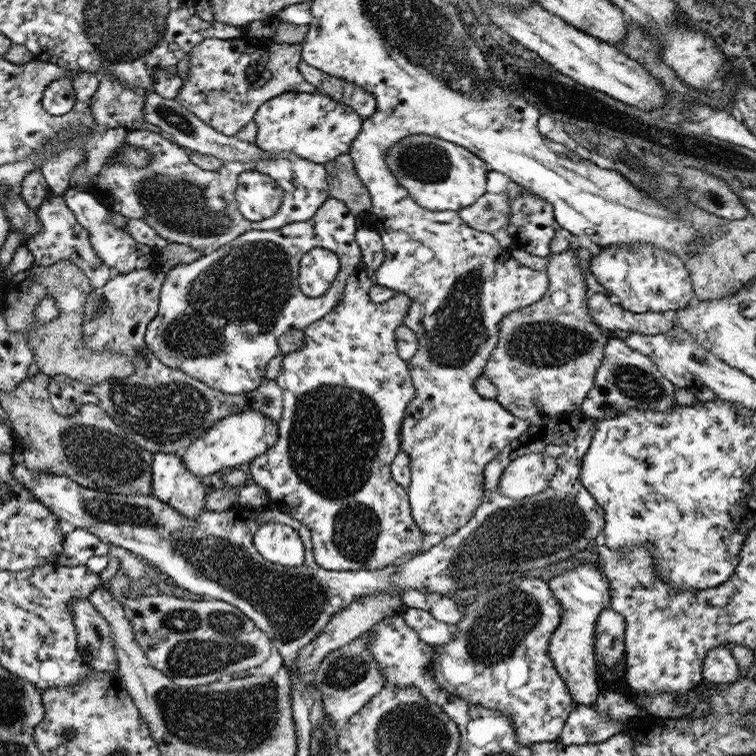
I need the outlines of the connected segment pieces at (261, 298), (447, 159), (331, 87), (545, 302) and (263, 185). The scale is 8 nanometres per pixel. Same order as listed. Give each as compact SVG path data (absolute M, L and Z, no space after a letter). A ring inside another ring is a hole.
M329 196L326 199L326 202L323 202L322 206L316 211L316 214L306 222L293 222L292 224L288 224L283 226L283 228L278 228L276 230L262 230L257 227L254 230L249 230L248 232L237 236L234 241L217 248L217 250L209 252L207 255L202 256L202 258L198 258L195 262L181 263L174 266L174 268L165 274L164 285L162 286L158 297L158 314L156 314L152 322L148 324L145 332L145 341L148 348L156 355L156 358L158 358L162 364L185 372L190 378L196 378L196 380L207 385L209 388L228 394L238 394L250 392L260 387L260 383L262 383L265 375L268 374L267 366L269 361L280 353L277 346L278 337L290 332L293 328L296 330L305 329L307 326L310 326L310 324L316 322L316 320L324 318L326 314L329 314L336 306L338 306L338 301L343 297L347 279L354 273L354 269L356 269L356 266L360 265L361 262L362 250L355 239L355 232L357 229L356 219L357 217L349 212L342 201ZM318 247L330 250L334 255L338 256L338 259L340 260L340 272L338 272L336 280L334 280L334 283L324 295L320 296L318 299L310 299L302 294L298 287L300 262L310 250Z
M411 134L393 144L387 152L386 164L420 206L433 211L456 212L474 204L486 192L486 174L490 167L478 155L472 154L472 151L463 146L426 134Z
M303 61L299 64L299 71L306 82L313 84L320 94L351 106L364 120L374 114L377 104L373 94L370 94L367 89L356 86L343 78L330 76Z
M569 249L561 254L550 254L549 258L545 271L549 279L548 291L542 300L526 307L526 310L516 310L502 318L498 344L491 352L483 372L483 376L496 386L499 392L496 400L499 404L522 420L539 419L549 415L564 416L579 409L588 391L592 390L592 381L597 368L602 364L607 342L616 335L594 324L590 318L587 286L582 276L578 253ZM558 291L566 292L569 296L568 304L560 308L552 302L552 292Z
M253 170L238 175L235 197L246 220L258 223L270 219L283 205L284 196L278 183L268 175Z

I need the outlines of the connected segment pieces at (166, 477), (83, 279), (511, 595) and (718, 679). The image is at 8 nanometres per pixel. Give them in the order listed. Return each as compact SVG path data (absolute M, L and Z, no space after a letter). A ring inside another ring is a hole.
M153 453L152 496L169 504L186 518L198 518L205 507L208 489L192 474L177 454Z
M60 260L50 266L33 264L29 270L11 277L9 289L2 316L9 331L24 333L28 337L33 362L38 365L39 372L43 372L49 378L63 375L85 386L99 386L105 381L124 379L133 374L134 365L121 352L106 348L94 350L85 343L82 317L86 309L87 296L93 287L79 266L68 260ZM48 294L55 300L58 317L40 325L36 321L36 306Z
M518 577L476 595L469 600L465 612L461 622L456 624L459 628L457 637L448 644L434 646L431 673L439 687L449 695L466 699L470 704L507 714L518 742L526 748L532 748L536 742L557 741L576 704L548 654L550 637L558 628L562 614L549 584L541 578Z
M725 645L715 646L703 656L702 676L705 683L725 687L736 682L740 669Z

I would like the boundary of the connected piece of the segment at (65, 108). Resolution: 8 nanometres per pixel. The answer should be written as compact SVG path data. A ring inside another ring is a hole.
M70 77L51 82L42 94L44 110L54 117L62 116L72 110L75 103L75 89Z

